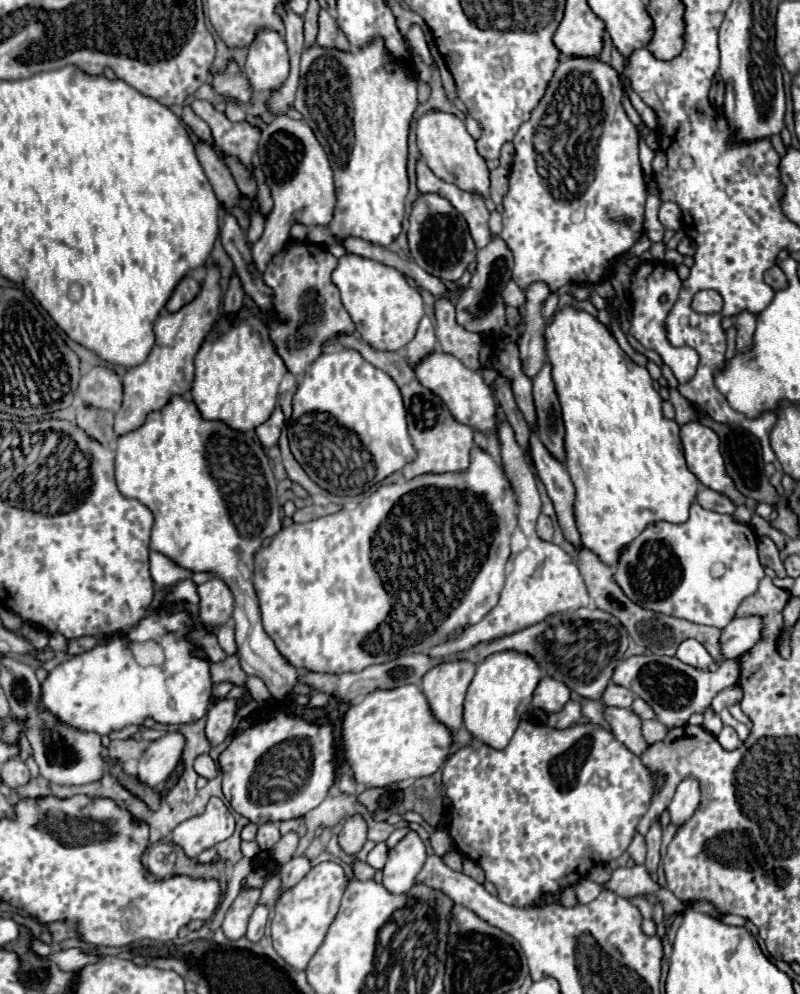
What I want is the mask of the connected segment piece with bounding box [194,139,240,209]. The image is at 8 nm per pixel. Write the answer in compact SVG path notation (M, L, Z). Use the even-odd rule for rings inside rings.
M198 139L194 143L194 149L196 149L198 161L200 161L206 177L210 179L210 183L214 187L216 197L222 201L222 205L226 205L228 209L232 209L236 205L236 199L238 199L240 191L238 191L238 187L236 187L230 171L218 159L218 155L214 153L214 149L208 143L204 143L202 139Z

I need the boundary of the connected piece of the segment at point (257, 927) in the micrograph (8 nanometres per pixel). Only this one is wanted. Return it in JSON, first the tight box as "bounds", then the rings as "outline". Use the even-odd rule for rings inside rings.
{"bounds":[246,905,268,941],"outline":[[[260,905],[254,909],[252,917],[250,917],[250,923],[248,923],[248,931],[246,931],[246,939],[248,941],[260,941],[264,937],[264,925],[268,921],[268,907]]]}

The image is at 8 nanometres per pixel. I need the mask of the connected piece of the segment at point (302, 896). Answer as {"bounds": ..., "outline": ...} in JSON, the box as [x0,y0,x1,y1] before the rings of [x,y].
{"bounds":[272,861,348,971],"outline":[[[326,861],[312,867],[310,873],[298,885],[278,897],[272,917],[272,941],[274,949],[280,953],[280,957],[284,957],[284,961],[288,961],[288,965],[292,965],[292,969],[304,971],[316,949],[322,945],[328,925],[332,923],[340,907],[340,899],[346,885],[348,881],[342,865]]]}

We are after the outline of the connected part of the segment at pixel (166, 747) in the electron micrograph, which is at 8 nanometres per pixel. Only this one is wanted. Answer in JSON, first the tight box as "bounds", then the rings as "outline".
{"bounds":[136,733,184,787],"outline":[[[166,733],[164,737],[152,741],[144,755],[140,757],[136,779],[148,787],[158,787],[174,771],[182,749],[184,737],[180,733]]]}

